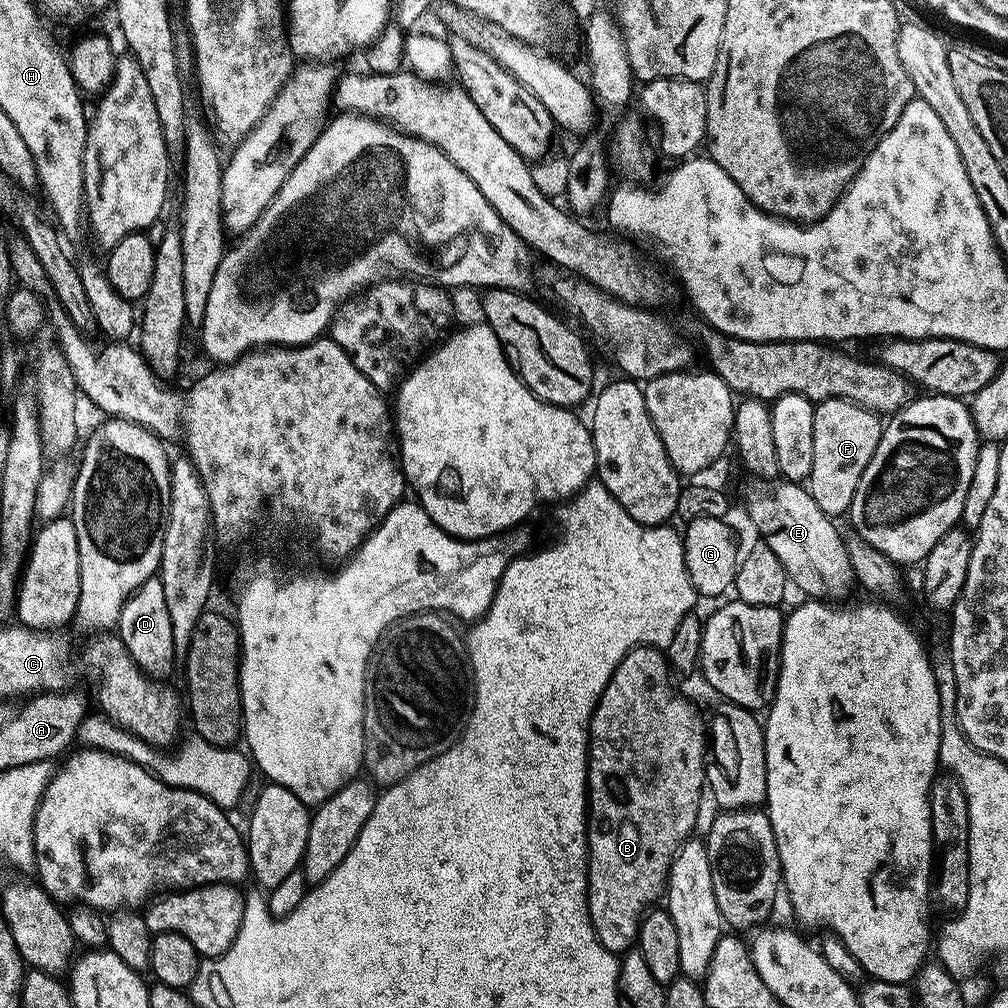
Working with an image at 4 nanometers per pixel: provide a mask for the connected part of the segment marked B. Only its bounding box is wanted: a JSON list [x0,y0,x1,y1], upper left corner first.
[588,646,706,954]

